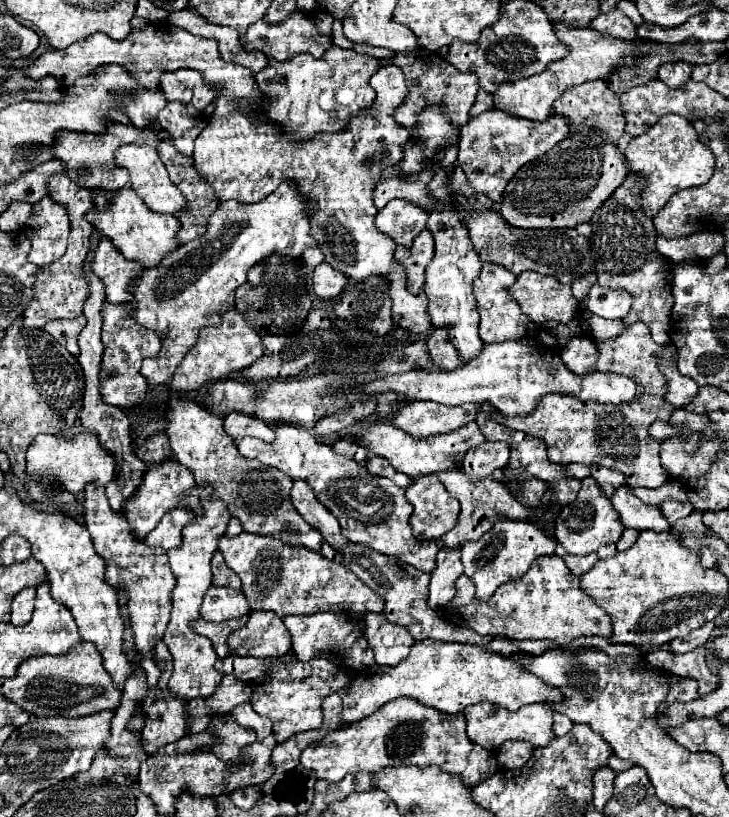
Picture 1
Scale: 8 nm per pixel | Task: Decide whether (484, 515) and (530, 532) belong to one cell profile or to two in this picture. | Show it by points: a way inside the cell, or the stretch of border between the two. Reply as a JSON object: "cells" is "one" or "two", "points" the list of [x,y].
{"cells":"two","points":[[460,550],[464,543],[478,540],[484,533],[492,529],[499,516],[504,516],[514,521],[532,519]]}

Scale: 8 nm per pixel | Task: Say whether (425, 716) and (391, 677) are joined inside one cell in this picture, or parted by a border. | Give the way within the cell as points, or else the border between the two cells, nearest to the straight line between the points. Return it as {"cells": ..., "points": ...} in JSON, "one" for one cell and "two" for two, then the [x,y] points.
{"cells":"two","points":[[381,708],[398,697],[407,697],[418,701],[422,705],[426,705],[426,707],[433,707],[442,713],[453,715]]}

